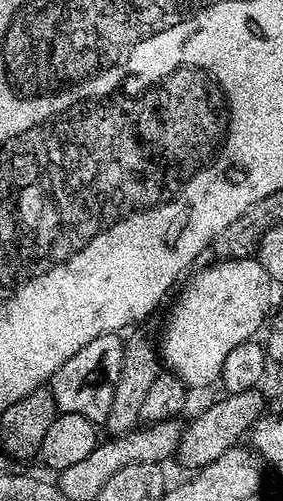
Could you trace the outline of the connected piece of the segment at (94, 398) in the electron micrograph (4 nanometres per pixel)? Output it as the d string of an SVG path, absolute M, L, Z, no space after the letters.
M118 333L96 337L88 341L88 345L80 349L80 353L68 357L68 361L64 361L60 369L56 369L56 373L48 380L48 388L55 398L55 405L59 412L80 413L80 417L88 417L88 421L96 425L105 424L112 407L112 399L116 397L116 385L120 381L126 356L122 337Z

